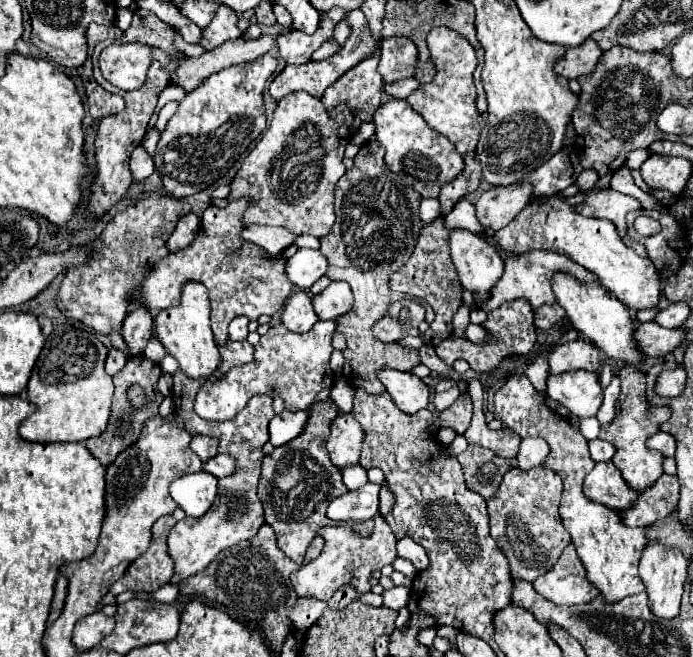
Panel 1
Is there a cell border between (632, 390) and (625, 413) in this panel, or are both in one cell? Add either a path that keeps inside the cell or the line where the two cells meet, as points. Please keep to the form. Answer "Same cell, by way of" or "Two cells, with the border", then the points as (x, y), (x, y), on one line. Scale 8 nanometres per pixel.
Same cell, by way of (628, 402)

